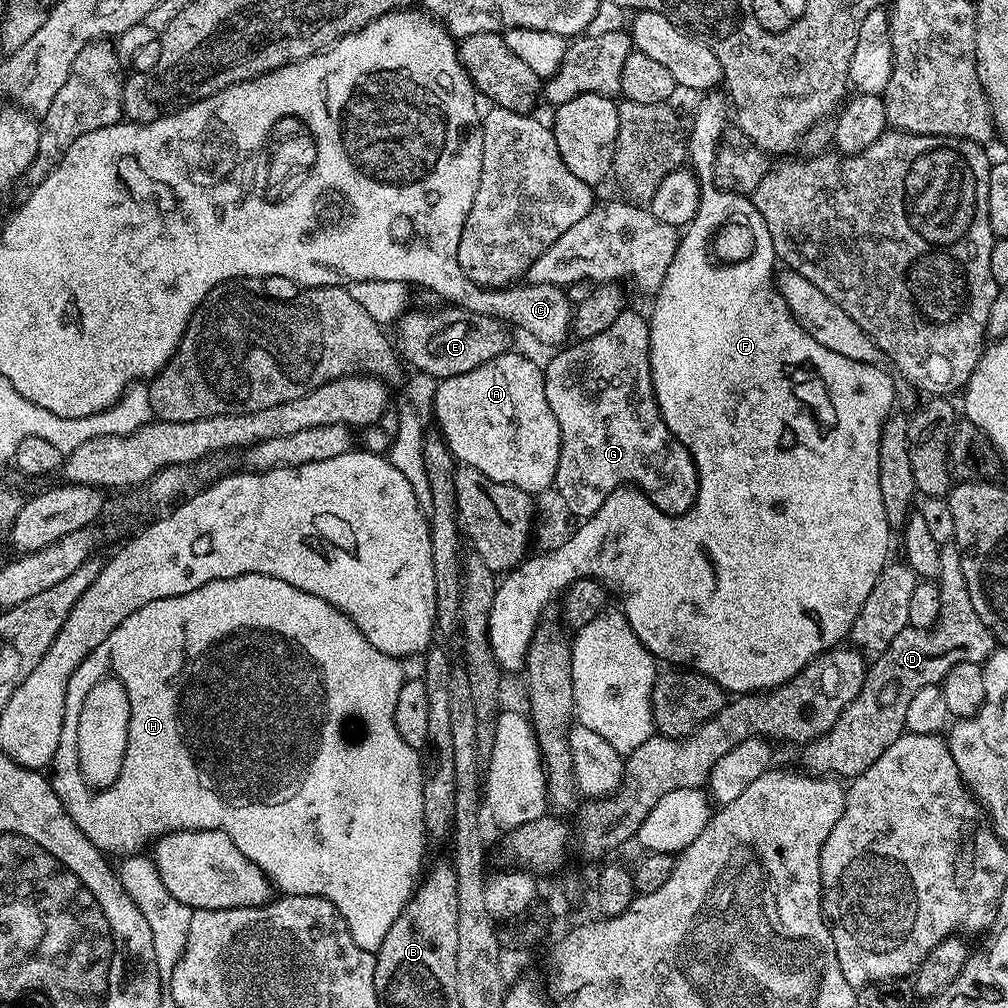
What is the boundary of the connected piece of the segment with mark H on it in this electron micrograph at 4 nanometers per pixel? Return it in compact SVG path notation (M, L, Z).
M242 574L238 578L214 580L198 586L196 590L190 590L190 594L182 594L174 598L162 598L161 600L150 602L146 606L142 606L138 611L130 613L126 618L126 622L122 622L119 629L112 633L112 637L114 638L112 644L112 664L116 664L116 668L120 668L120 682L125 687L126 694L129 696L129 738L126 742L124 761L120 766L119 775L115 778L120 783L120 798L116 796L116 792L110 791L110 798L100 800L100 791L98 790L98 798L96 800L88 800L89 785L83 782L83 778L79 772L79 756L76 753L76 725L79 722L80 704L83 702L87 692L95 686L94 676L90 676L90 674L95 674L99 680L118 680L118 670L108 668L108 666L104 668L104 660L89 660L86 657L86 661L88 661L86 666L90 666L90 668L84 668L78 676L72 676L70 678L68 689L66 690L66 714L64 715L62 742L58 746L58 750L54 754L50 765L52 785L60 795L62 806L68 811L70 818L78 826L78 830L88 832L90 828L88 824L104 824L104 826L110 826L113 820L126 817L122 812L122 806L120 804L128 804L128 800L140 800L140 804L132 804L132 808L140 808L140 812L148 812L148 808L152 808L152 812L160 812L160 820L164 820L164 824L197 824L198 830L222 830L232 839L234 846L238 846L238 850L242 854L246 854L246 858L250 858L250 862L254 862L263 870L265 876L268 877L269 881L281 893L295 894L297 896L325 896L339 910L340 917L346 922L346 926L350 930L354 942L358 942L358 946L362 950L374 954L380 949L386 930L390 930L392 922L399 918L400 913L404 910L404 905L408 903L414 891L412 879L415 878L416 871L420 868L420 858L424 854L424 836L426 837L424 815L422 814L422 802L424 801L422 798L422 782L424 781L424 772L420 768L420 752L415 748L411 748L409 744L401 744L398 726L394 726L394 702L398 702L398 690L402 690L406 679L404 668L400 665L403 663L397 657L382 654L377 648L370 646L370 642L366 642L364 635L356 629L352 619L345 612L339 612L337 608L330 606L330 602L326 602L317 596L306 594L306 590L298 590L296 586L290 586L290 582L282 582L278 578L263 576L262 574Z

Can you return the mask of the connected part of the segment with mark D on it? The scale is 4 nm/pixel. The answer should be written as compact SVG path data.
M945 545L940 548L939 560L936 580L940 589L940 616L931 628L904 628L888 649L871 661L864 673L862 690L842 710L838 722L826 734L803 745L800 760L809 773L829 778L860 776L886 754L890 742L905 735L906 706L910 706L910 698L918 690L939 685L959 663L983 665L992 655L994 641L978 614L974 614L970 590L966 590L966 578L962 578L960 552L955 545Z

